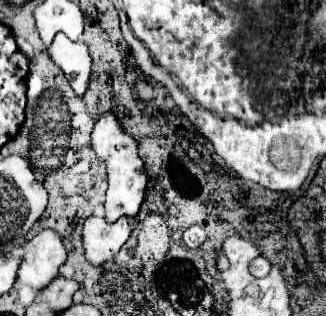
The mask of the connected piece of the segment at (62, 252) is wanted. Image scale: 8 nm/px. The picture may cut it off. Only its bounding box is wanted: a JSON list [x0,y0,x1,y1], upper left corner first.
[18,228,66,290]

